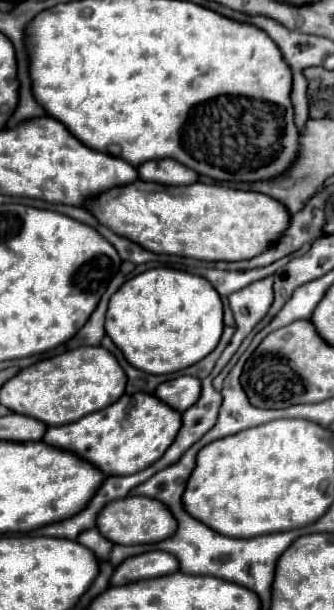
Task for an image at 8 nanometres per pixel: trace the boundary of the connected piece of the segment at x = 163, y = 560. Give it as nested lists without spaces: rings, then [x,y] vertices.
[[[149,551],[137,557],[125,559],[113,573],[111,585],[127,585],[131,581],[151,579],[151,577],[163,577],[167,573],[177,573],[179,561],[171,557],[171,553],[163,551]]]

